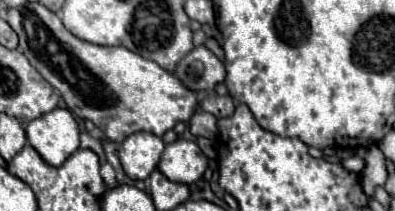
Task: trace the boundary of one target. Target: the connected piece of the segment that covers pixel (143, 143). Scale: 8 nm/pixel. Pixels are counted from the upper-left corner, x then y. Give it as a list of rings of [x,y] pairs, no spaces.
[[[138,132],[128,136],[120,148],[120,162],[124,172],[132,180],[148,178],[150,172],[158,166],[162,150],[164,150],[162,138],[154,134]]]

